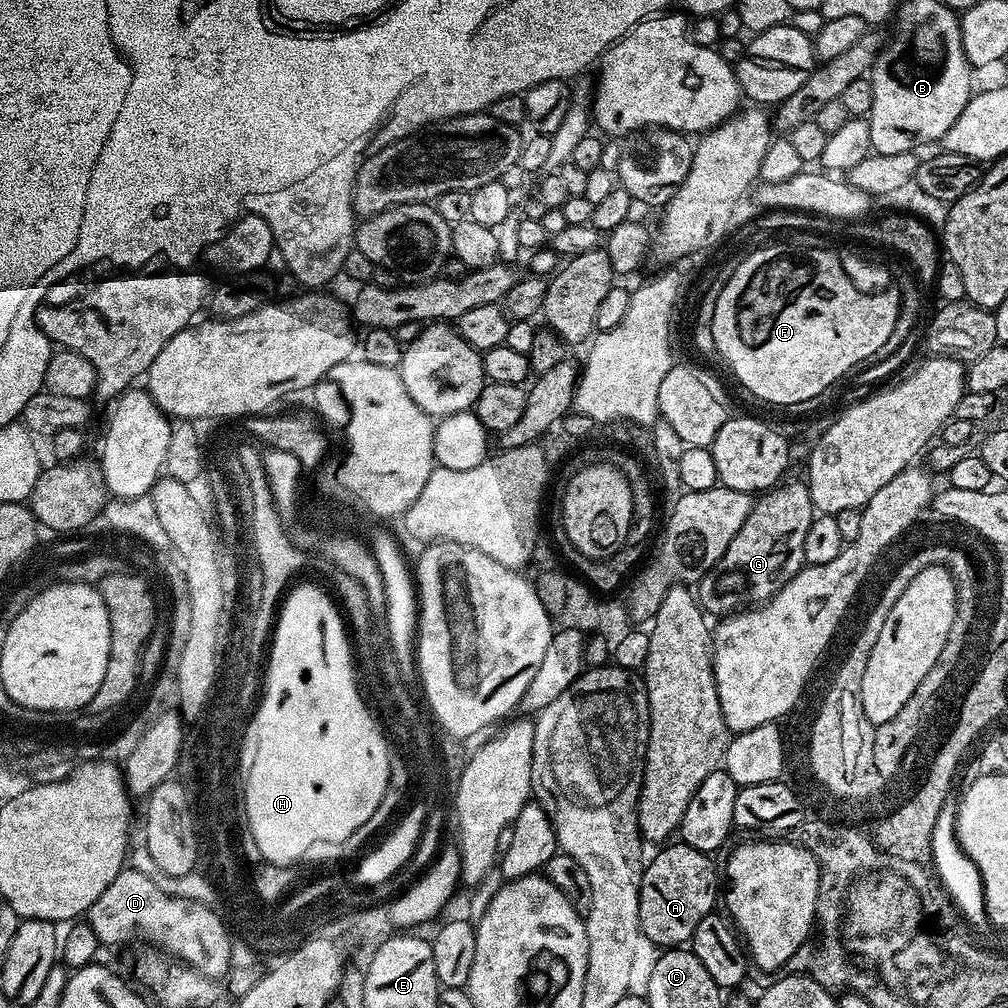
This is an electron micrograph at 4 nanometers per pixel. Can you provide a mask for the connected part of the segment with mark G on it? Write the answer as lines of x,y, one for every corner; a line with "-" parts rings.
781,483
779,486
763,493
753,503
752,512
742,522
742,530
734,534
730,546
726,546
726,554
718,561
718,566
711,569
698,581
698,601
705,613
713,612
716,618
724,618
745,606
756,606
769,600
804,564
804,543
806,530
810,530
814,519
812,499
808,493
807,483

